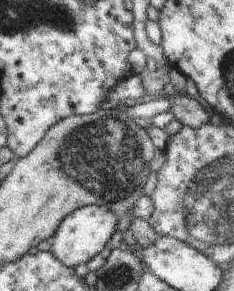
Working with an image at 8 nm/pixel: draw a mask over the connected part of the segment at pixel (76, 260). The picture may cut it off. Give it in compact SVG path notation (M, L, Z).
M89 205L68 214L53 235L50 253L67 268L76 269L80 264L88 263L108 245L115 233L118 218L106 208Z

